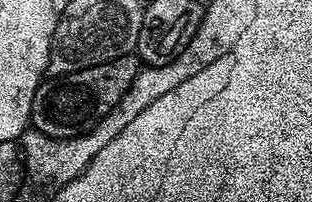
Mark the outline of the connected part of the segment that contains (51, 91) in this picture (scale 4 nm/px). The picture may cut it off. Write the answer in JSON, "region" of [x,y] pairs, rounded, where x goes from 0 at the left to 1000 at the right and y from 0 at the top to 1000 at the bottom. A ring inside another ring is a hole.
{"region":[[[410,267],[256,356],[141,391],[112,450],[96,629],[189,688],[285,658],[304,614],[324,604],[375,525],[388,475],[439,386],[449,332],[442,272]]]}

